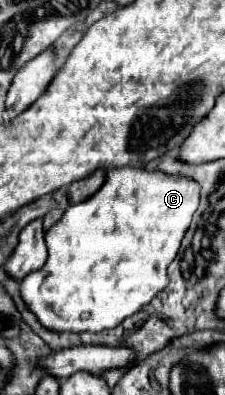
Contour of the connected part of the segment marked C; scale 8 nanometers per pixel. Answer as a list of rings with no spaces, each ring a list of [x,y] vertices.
[[[116,169],[106,173],[106,183],[84,203],[66,209],[58,223],[46,233],[46,265],[22,279],[20,295],[26,307],[48,331],[104,331],[114,329],[126,317],[142,311],[168,285],[166,267],[174,261],[180,241],[198,209],[200,185],[186,177],[174,177],[146,169]]]

